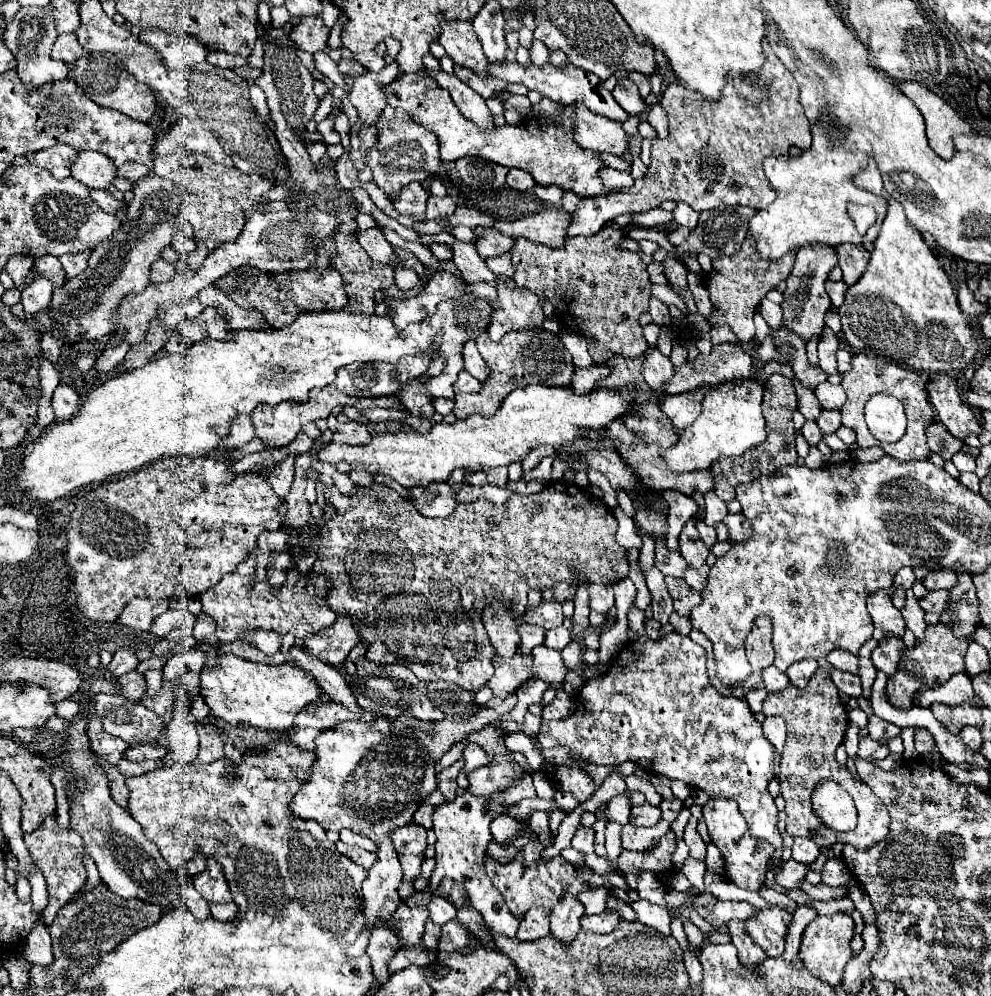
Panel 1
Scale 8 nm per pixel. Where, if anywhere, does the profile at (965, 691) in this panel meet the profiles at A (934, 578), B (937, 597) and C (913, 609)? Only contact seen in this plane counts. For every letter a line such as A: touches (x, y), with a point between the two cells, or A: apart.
A: apart
B: apart
C: apart

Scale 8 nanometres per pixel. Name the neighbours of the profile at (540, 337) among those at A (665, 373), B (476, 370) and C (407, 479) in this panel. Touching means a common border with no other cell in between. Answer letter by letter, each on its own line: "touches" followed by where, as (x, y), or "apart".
A: apart
B: touches (483, 359)
C: touches (508, 394)

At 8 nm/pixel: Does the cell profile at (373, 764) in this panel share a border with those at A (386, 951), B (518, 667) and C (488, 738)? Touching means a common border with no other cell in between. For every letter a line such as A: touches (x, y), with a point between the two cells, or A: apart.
A: touches (372, 933)
B: touches (525, 682)
C: touches (478, 729)

